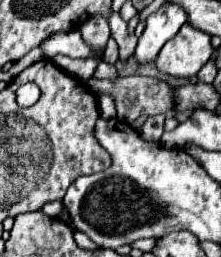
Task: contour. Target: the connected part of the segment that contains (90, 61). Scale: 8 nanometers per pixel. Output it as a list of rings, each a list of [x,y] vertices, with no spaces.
[[[92,54],[88,58],[68,58],[68,56],[54,58],[56,66],[60,66],[64,72],[68,72],[70,76],[76,76],[82,82],[86,82],[94,74],[98,62],[100,62],[100,56],[92,56]]]

